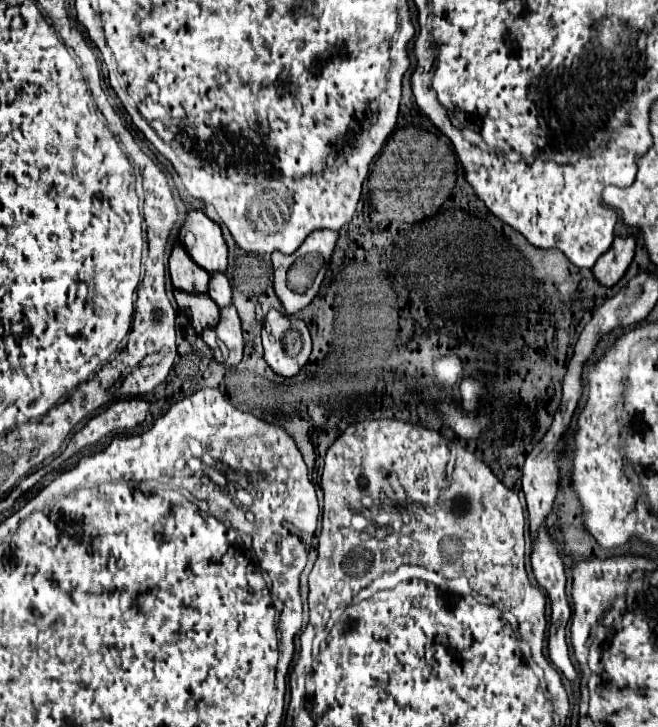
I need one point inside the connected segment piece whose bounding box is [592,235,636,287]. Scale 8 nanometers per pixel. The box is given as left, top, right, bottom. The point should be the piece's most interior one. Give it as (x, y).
(610, 267)

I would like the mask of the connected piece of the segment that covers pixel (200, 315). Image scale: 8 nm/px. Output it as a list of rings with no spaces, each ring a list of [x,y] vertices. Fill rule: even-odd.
[[[174,289],[174,297],[176,303],[180,305],[180,309],[184,309],[184,313],[188,315],[190,323],[194,325],[196,333],[202,333],[204,327],[212,327],[218,323],[218,307],[214,307],[214,299],[210,299],[210,295],[186,295],[186,291],[178,291]]]

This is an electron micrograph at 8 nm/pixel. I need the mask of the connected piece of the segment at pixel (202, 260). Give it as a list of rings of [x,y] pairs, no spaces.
[[[202,211],[186,213],[186,221],[180,227],[180,241],[192,261],[196,261],[208,273],[226,271],[228,249],[222,231]]]

